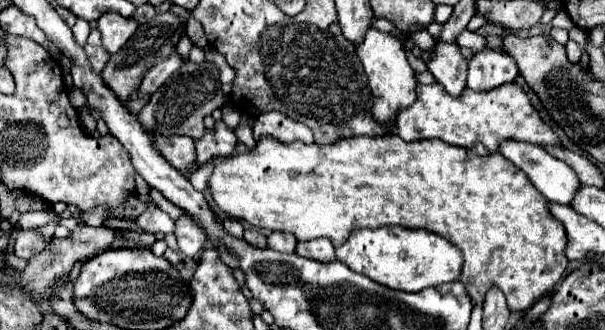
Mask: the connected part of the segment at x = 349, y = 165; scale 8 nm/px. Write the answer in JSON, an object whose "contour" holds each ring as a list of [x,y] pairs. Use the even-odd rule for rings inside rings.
{"contour":[[[387,133],[385,137],[349,137],[349,139],[341,139],[341,141],[333,143],[333,145],[315,145],[315,143],[313,145],[305,145],[301,141],[293,141],[289,145],[281,145],[273,137],[261,137],[257,141],[257,145],[249,153],[241,153],[241,155],[233,155],[233,157],[219,157],[219,159],[215,157],[213,165],[215,167],[213,167],[213,173],[209,177],[209,189],[211,189],[213,201],[229,217],[245,219],[253,227],[259,227],[259,229],[289,231],[299,241],[311,241],[311,239],[319,239],[319,237],[329,237],[335,247],[343,245],[353,229],[363,229],[363,227],[375,229],[375,227],[383,227],[383,225],[401,225],[401,227],[409,227],[409,229],[429,229],[429,231],[449,239],[453,245],[457,245],[463,251],[465,263],[463,263],[463,271],[461,271],[461,283],[469,291],[473,303],[483,303],[483,297],[489,291],[489,287],[497,285],[505,293],[507,305],[509,305],[511,311],[525,311],[537,299],[545,297],[561,281],[561,277],[565,275],[567,263],[569,263],[567,257],[565,257],[567,237],[565,237],[563,225],[557,223],[549,215],[545,197],[531,185],[531,181],[525,177],[525,173],[521,173],[521,169],[517,169],[501,153],[485,153],[485,149],[481,149],[481,145],[475,145],[473,149],[461,149],[461,147],[455,147],[455,145],[445,145],[445,141],[437,141],[437,139],[407,143],[407,141],[403,141],[395,133]]]}

